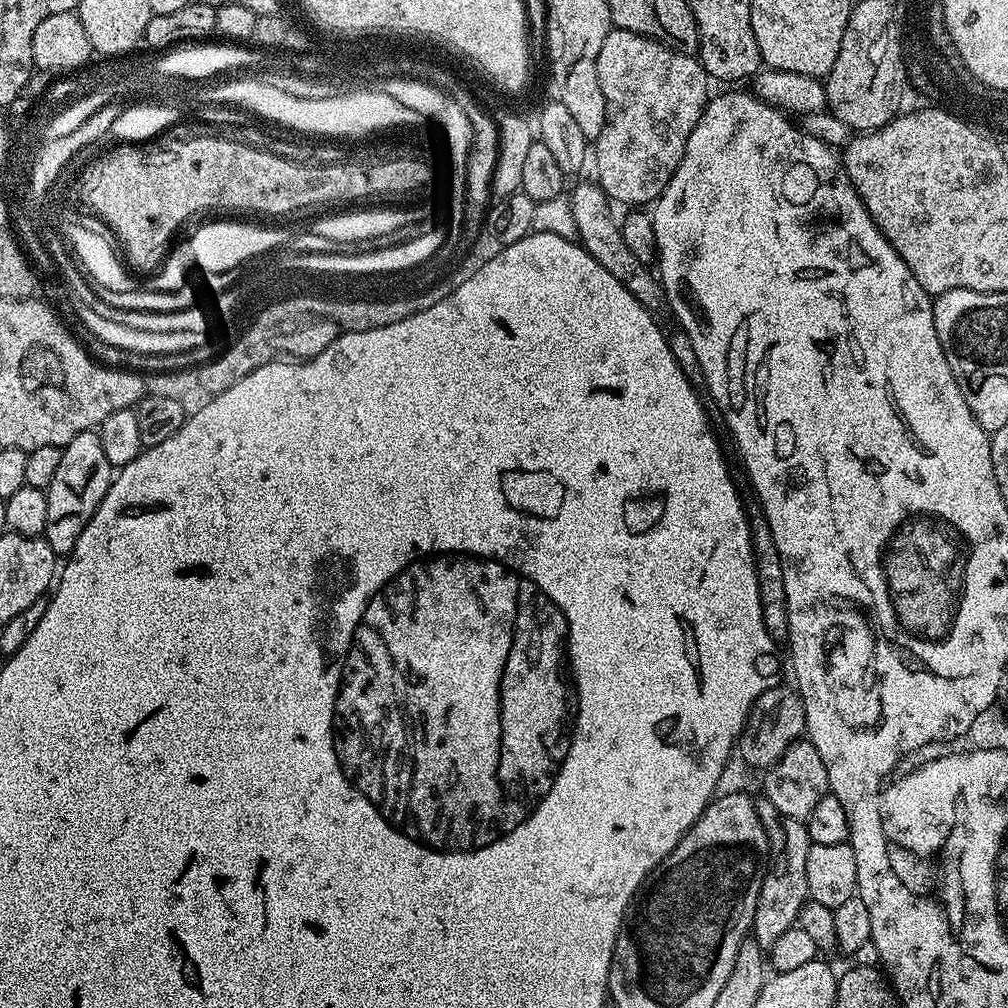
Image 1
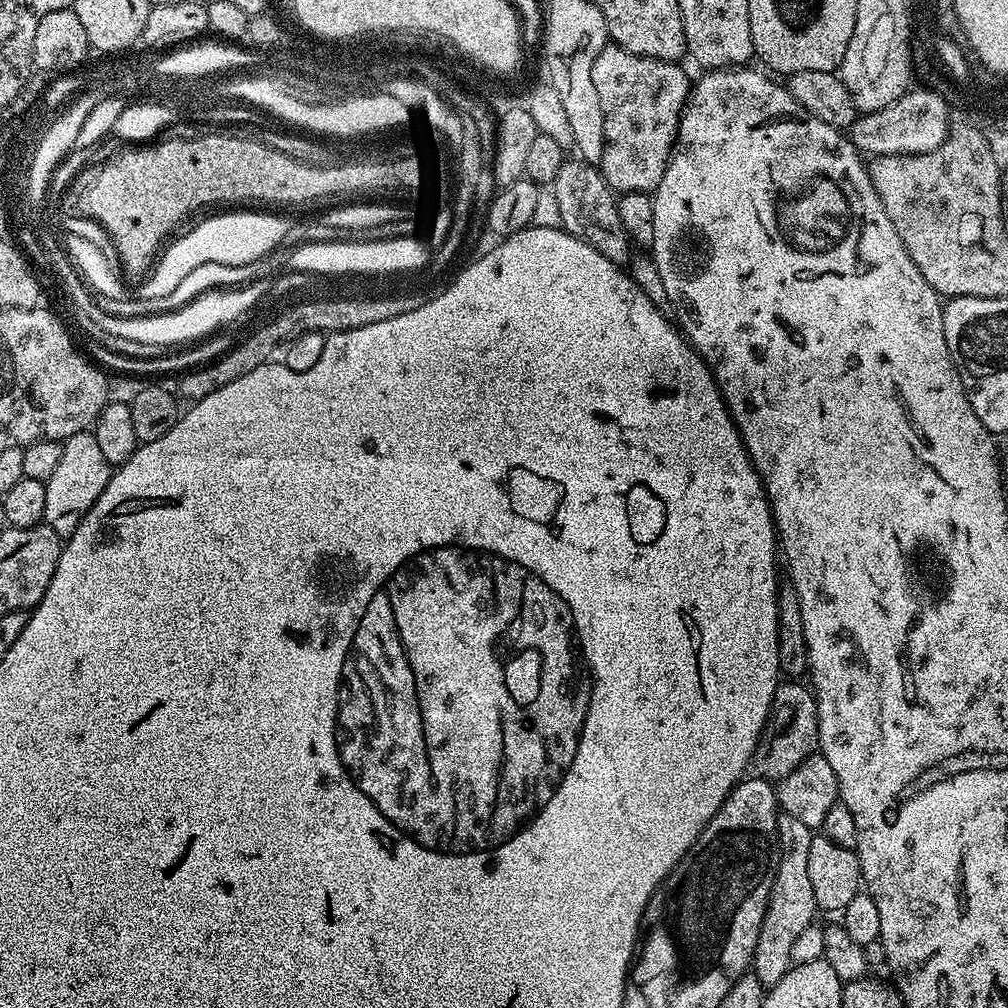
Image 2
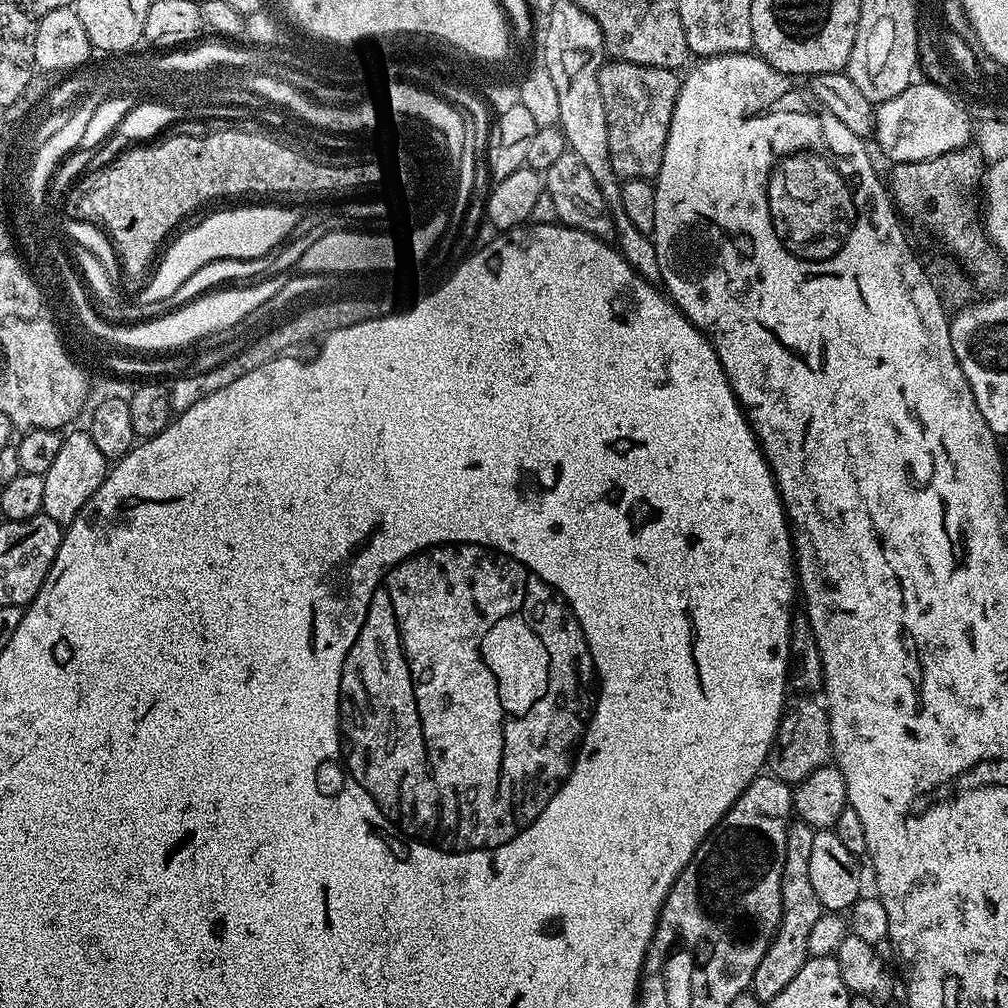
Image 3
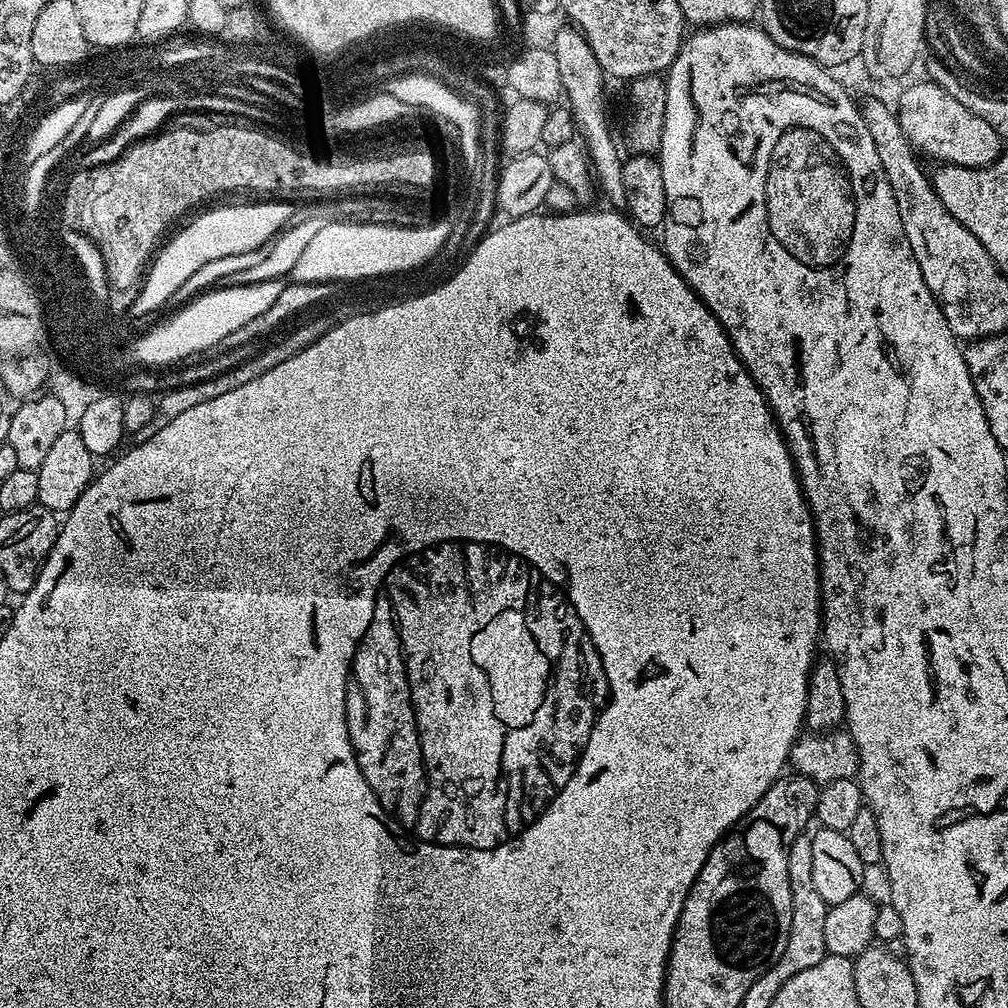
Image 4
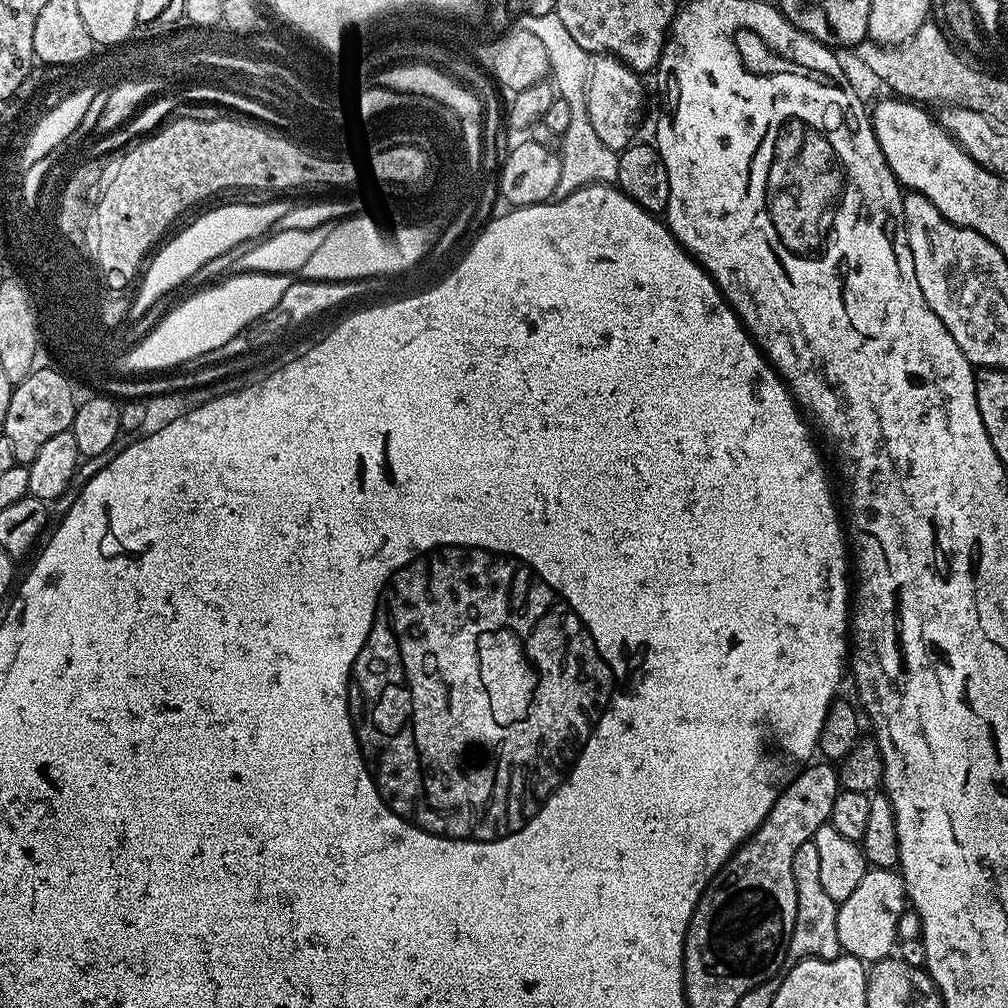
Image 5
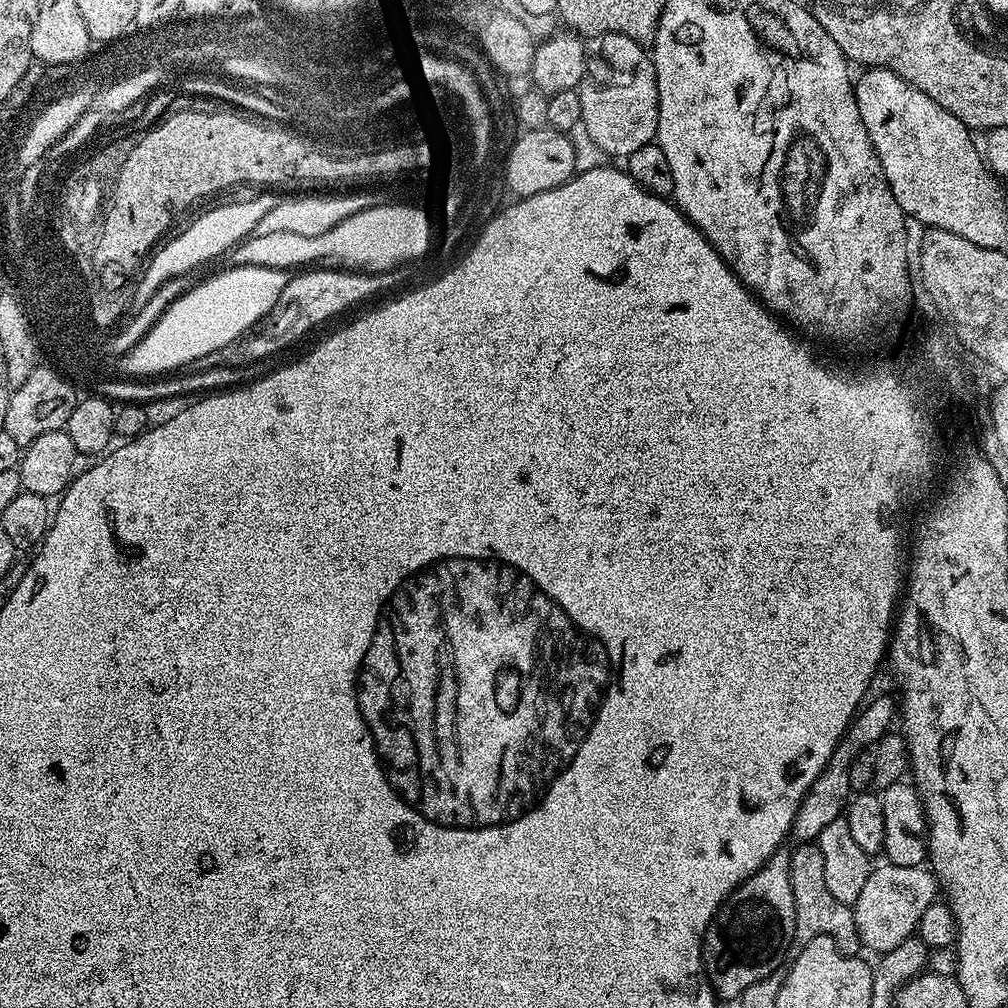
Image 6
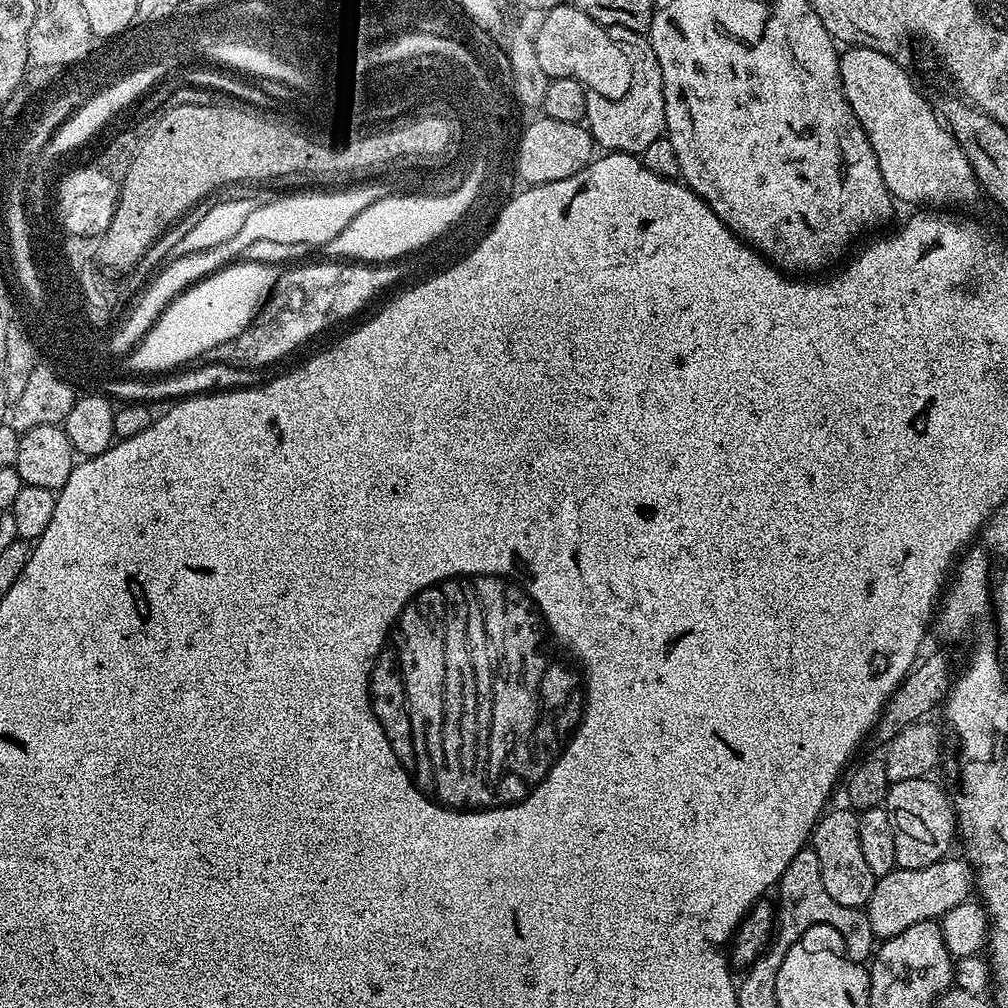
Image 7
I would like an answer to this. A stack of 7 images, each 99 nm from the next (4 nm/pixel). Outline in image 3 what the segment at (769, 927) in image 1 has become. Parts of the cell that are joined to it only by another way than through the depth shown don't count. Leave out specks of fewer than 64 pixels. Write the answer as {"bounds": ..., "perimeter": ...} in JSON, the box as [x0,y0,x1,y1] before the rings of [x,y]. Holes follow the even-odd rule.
{"bounds":[750,818,822,1002],"perimeter":[[[796,818],[788,824],[786,862],[782,866],[782,918],[762,962],[758,962],[758,970],[754,970],[750,989],[752,995],[761,1002],[773,1000],[782,994],[782,990],[786,990],[786,985],[794,979],[794,974],[798,974],[798,970],[802,970],[802,966],[810,959],[810,930],[814,922],[818,922],[822,911],[818,894],[814,894],[814,886],[810,883],[810,849],[813,843],[814,830],[805,820]]]}

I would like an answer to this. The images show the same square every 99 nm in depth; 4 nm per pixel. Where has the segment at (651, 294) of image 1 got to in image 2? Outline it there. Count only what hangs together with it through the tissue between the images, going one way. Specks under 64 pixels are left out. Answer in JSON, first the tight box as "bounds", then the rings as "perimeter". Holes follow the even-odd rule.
{"bounds":[550,158,634,266],"perimeter":[[[579,158],[565,159],[562,170],[558,170],[558,178],[554,178],[550,186],[550,191],[557,200],[558,212],[561,215],[560,227],[565,232],[586,242],[586,246],[594,246],[594,250],[598,250],[602,258],[610,258],[610,262],[621,266],[629,263],[634,245],[628,239],[626,226],[622,226],[622,218],[618,218],[618,196],[605,182],[597,165]]]}

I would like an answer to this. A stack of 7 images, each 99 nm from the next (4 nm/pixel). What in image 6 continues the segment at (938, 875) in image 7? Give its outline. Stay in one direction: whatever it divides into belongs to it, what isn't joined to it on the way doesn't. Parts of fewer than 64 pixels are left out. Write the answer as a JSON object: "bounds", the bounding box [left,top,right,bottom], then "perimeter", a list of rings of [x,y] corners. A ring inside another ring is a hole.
{"bounds":[851,862,938,954],"perimeter":[[[887,862],[881,864],[881,868],[873,867],[869,871],[866,886],[862,886],[862,894],[858,894],[858,902],[851,905],[861,945],[875,954],[902,946],[902,942],[906,942],[919,929],[926,906],[938,900],[936,877],[927,867],[911,868]]]}

